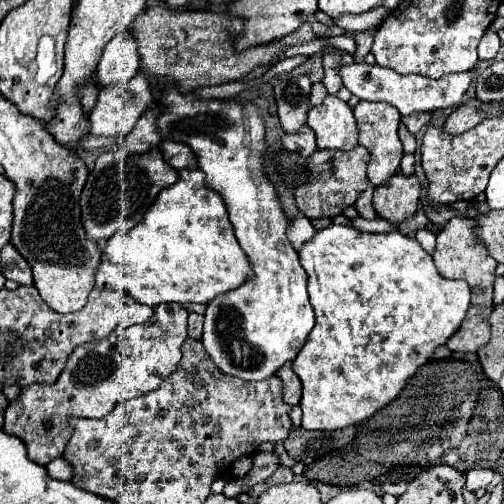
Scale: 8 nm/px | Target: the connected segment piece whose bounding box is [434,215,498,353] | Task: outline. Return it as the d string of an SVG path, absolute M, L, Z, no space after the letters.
M464 215L452 217L444 225L444 229L440 231L436 251L434 251L434 263L440 271L440 275L448 277L448 279L464 279L470 285L472 292L470 308L462 327L446 343L446 346L452 352L476 353L480 347L488 343L491 337L488 319L494 309L493 282L494 277L496 277L495 271L498 263L488 255L486 245L480 243L474 229L476 229L476 219L464 217Z

